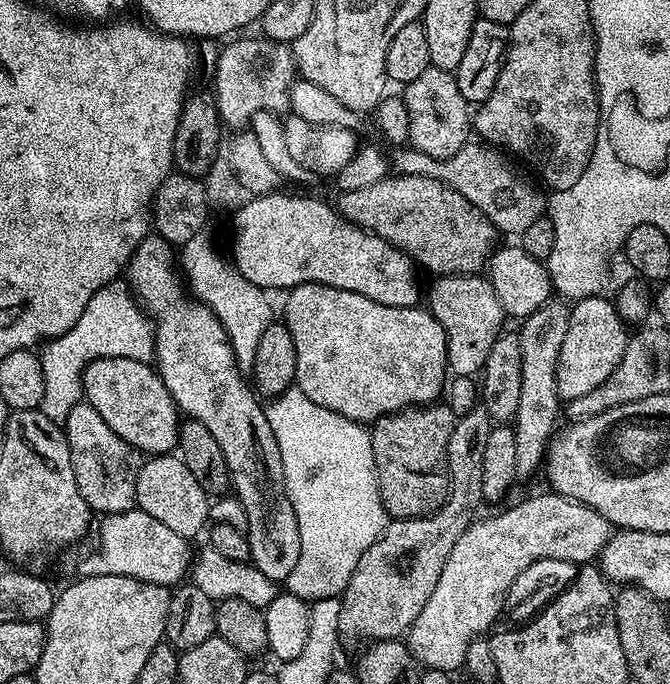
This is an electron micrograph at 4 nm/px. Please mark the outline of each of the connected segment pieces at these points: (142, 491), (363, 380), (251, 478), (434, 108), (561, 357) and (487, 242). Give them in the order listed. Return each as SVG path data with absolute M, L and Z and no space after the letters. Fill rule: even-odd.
M149 455L141 463L136 487L136 507L150 514L150 518L158 518L158 522L174 530L174 534L193 538L200 531L203 533L210 520L209 503L210 493L201 486L198 478L194 478L194 474L190 474L190 470L186 470L186 462L182 462L179 455Z
M299 284L285 296L288 297L284 300L282 322L288 327L290 334L294 338L294 350L298 350L295 387L300 388L302 394L306 394L306 398L310 398L310 402L318 402L318 406L326 406L326 410L334 410L346 418L367 425L380 416L388 416L390 413L400 412L404 408L423 406L441 399L446 388L446 377L450 372L448 351L444 345L442 326L432 317L427 307L399 308L398 306L382 306L382 302L374 302L374 298L366 298L362 294L354 294L350 290L338 290L334 286L326 286L325 284Z
M159 234L148 235L136 247L128 261L126 280L154 321L154 367L166 390L170 390L177 409L187 419L202 422L202 426L214 434L214 442L218 442L218 450L222 450L230 484L232 480L231 491L246 509L250 563L262 570L266 578L287 581L294 566L298 566L302 538L298 538L298 518L294 518L294 506L290 506L286 490L278 438L274 438L274 430L270 430L265 405L256 401L253 385L244 381L245 373L236 363L222 322L206 304L190 294L178 267L177 249Z
M427 68L419 78L414 78L414 82L403 85L402 99L406 114L410 114L408 144L411 147L432 158L444 160L450 159L469 142L474 120L470 115L470 105L466 98L462 98L453 73L441 68Z
M600 294L590 298L582 298L571 305L569 329L558 352L556 378L557 394L561 401L582 398L582 394L590 394L614 374L618 362L622 362L622 354L628 345L630 332L626 323L611 299Z
M389 174L370 186L339 195L334 207L341 216L390 242L433 277L483 273L498 247L498 231L490 218L434 178Z

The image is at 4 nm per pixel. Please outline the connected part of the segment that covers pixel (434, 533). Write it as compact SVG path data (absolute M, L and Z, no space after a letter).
M477 404L469 414L459 417L452 426L450 441L447 443L448 496L440 507L428 516L391 519L379 538L370 546L369 550L366 550L366 553L362 554L354 574L351 575L350 582L347 583L346 590L340 596L342 606L339 632L343 639L399 639L417 620L418 614L422 612L422 608L426 606L430 594L434 592L434 587L438 584L438 577L442 574L442 567L446 564L446 558L449 557L450 550L454 548L454 543L472 524L480 504L483 505L483 455L491 427L490 416L481 404Z

